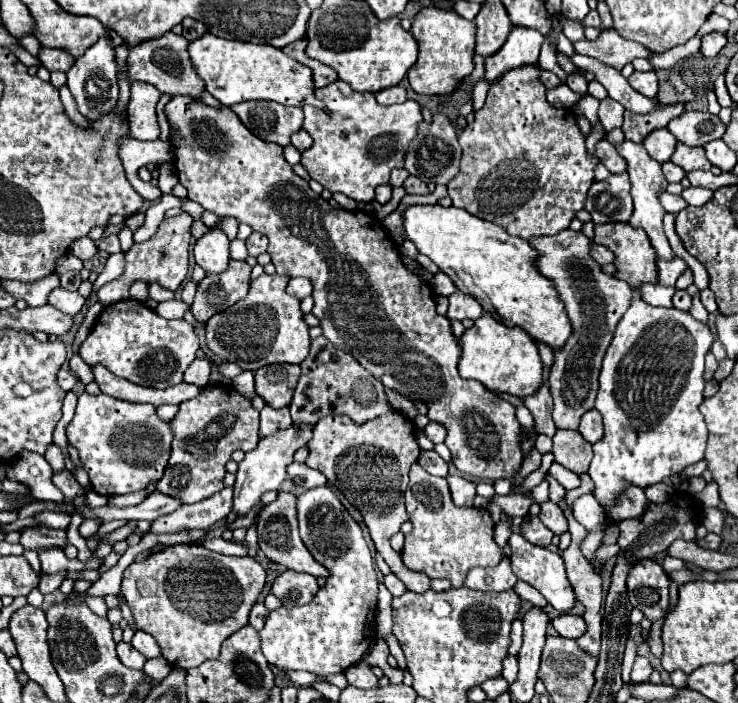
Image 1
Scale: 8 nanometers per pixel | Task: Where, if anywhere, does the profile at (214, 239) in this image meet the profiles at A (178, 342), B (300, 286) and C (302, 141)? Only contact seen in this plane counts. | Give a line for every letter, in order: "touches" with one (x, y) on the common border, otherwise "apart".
A: apart
B: apart
C: apart

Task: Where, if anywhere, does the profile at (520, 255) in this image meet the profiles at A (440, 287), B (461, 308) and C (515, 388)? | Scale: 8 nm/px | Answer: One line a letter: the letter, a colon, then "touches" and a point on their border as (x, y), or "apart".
A: touches (449, 279)
B: touches (473, 297)
C: touches (510, 326)

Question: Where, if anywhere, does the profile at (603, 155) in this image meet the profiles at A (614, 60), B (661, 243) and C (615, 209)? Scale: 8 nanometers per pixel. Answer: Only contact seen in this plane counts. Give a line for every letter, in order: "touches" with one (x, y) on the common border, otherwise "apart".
A: apart
B: touches (620, 155)
C: touches (618, 173)

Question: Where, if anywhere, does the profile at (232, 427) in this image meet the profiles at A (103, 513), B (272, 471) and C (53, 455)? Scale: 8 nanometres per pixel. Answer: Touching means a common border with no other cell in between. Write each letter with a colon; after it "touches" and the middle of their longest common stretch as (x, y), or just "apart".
A: touches (170, 495)
B: touches (254, 447)
C: apart

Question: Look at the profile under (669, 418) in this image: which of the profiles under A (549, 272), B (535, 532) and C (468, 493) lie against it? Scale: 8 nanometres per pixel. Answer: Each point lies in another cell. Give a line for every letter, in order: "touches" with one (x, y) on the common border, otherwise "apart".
A: touches (608, 347)
B: apart
C: apart

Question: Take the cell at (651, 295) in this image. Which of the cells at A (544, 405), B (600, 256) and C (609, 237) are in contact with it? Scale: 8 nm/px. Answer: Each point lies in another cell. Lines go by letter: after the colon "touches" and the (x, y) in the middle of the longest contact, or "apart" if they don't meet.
A: apart
B: apart
C: touches (645, 282)

